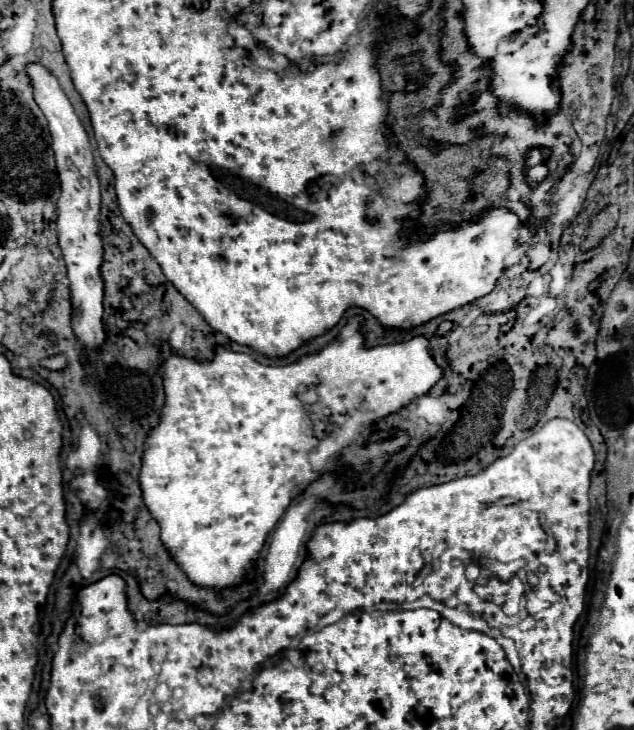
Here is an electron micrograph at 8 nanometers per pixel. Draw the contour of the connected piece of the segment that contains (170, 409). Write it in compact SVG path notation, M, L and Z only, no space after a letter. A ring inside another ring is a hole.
M360 318L350 320L342 332L340 332L340 340L328 344L322 352L314 354L314 356L306 356L294 364L288 366L262 366L258 364L252 356L248 354L240 354L240 352L230 352L226 348L216 348L216 358L212 362L196 362L196 360L188 360L188 358L180 358L180 356L172 356L170 354L170 346L164 344L164 356L166 362L160 366L162 374L164 374L164 392L166 392L166 404L164 404L164 418L160 422L160 426L156 426L156 430L152 430L152 434L148 434L146 444L150 446L144 452L142 458L142 470L140 470L140 486L142 486L142 498L148 506L148 510L152 510L152 516L160 522L160 538L164 542L164 546L168 546L168 550L172 552L172 556L176 558L176 562L180 562L182 570L188 574L190 582L196 582L198 586L210 586L210 588L226 588L226 586L234 586L240 584L244 580L244 576L252 570L250 562L254 558L258 558L262 544L266 540L266 534L276 526L276 522L280 520L280 516L284 514L286 506L292 500L292 492L296 486L300 486L300 482L308 482L316 478L316 472L312 470L312 464L308 462L308 454L316 450L318 442L326 436L332 436L336 430L328 430L326 422L336 422L336 426L344 424L356 410L366 412L366 414L376 414L376 418L384 418L390 412L396 412L398 408L402 408L404 404L412 402L416 396L426 394L436 380L442 376L440 368L436 366L434 358L430 356L428 350L428 340L424 340L422 336L416 336L408 342L402 344L388 344L388 346L378 346L378 348L362 348L364 336L358 332L358 326L362 324ZM306 390L314 390L318 394L318 402L316 404L306 404L298 398L300 392Z

